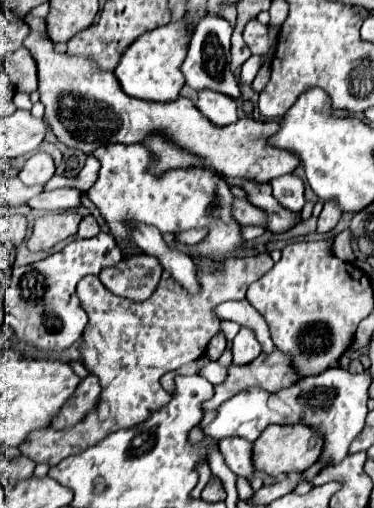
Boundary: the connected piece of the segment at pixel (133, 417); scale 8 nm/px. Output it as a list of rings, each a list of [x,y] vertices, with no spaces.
[[[260,253],[252,257],[228,259],[214,265],[210,271],[196,267],[200,283],[200,291],[196,295],[190,295],[174,279],[162,279],[154,295],[142,303],[112,295],[98,277],[84,277],[78,283],[78,297],[88,313],[88,323],[78,349],[82,365],[100,379],[102,397],[98,407],[74,427],[60,431],[44,427],[28,435],[28,442],[19,446],[22,455],[34,459],[36,463],[58,465],[62,459],[96,445],[106,435],[118,429],[134,427],[148,419],[154,409],[168,405],[170,393],[162,389],[160,377],[184,363],[200,359],[208,341],[220,333],[220,319],[214,313],[214,307],[224,301],[242,301],[246,297],[246,289],[266,275],[272,265],[272,257],[268,253]]]

